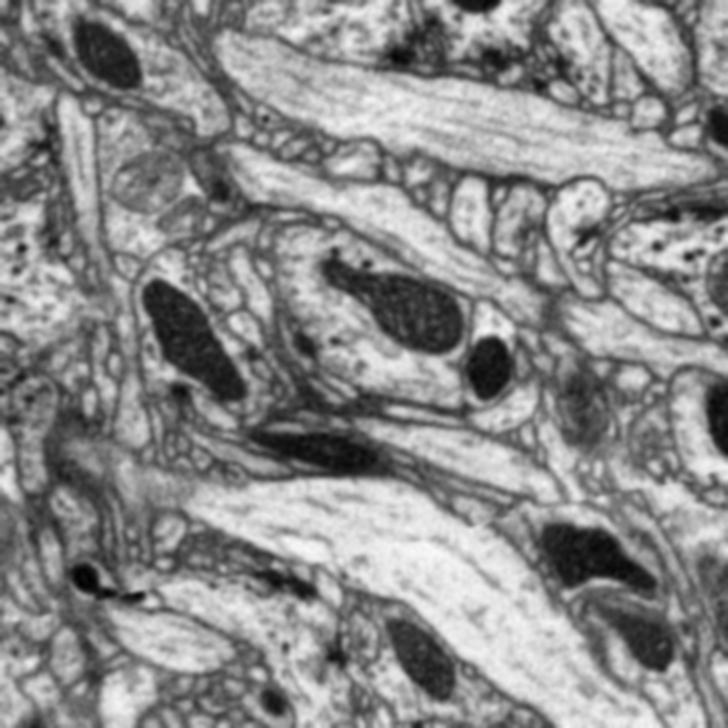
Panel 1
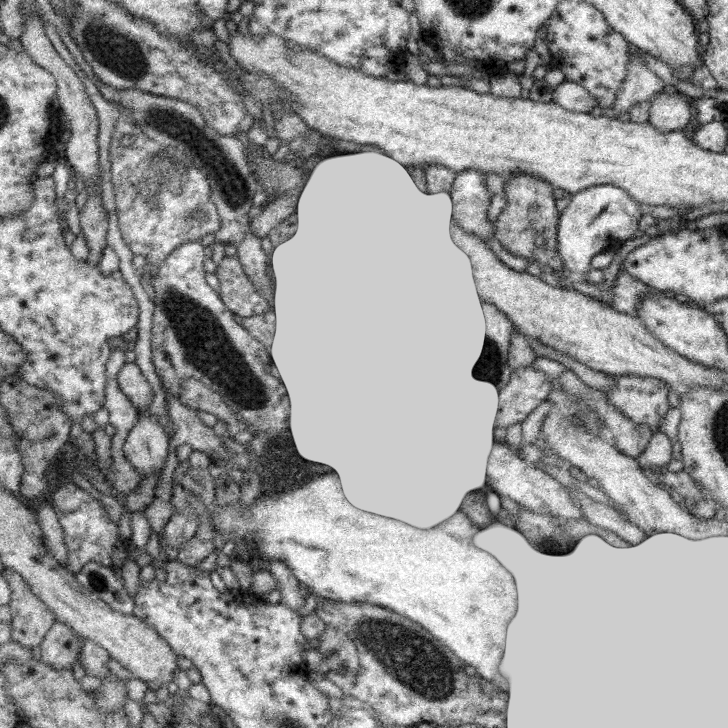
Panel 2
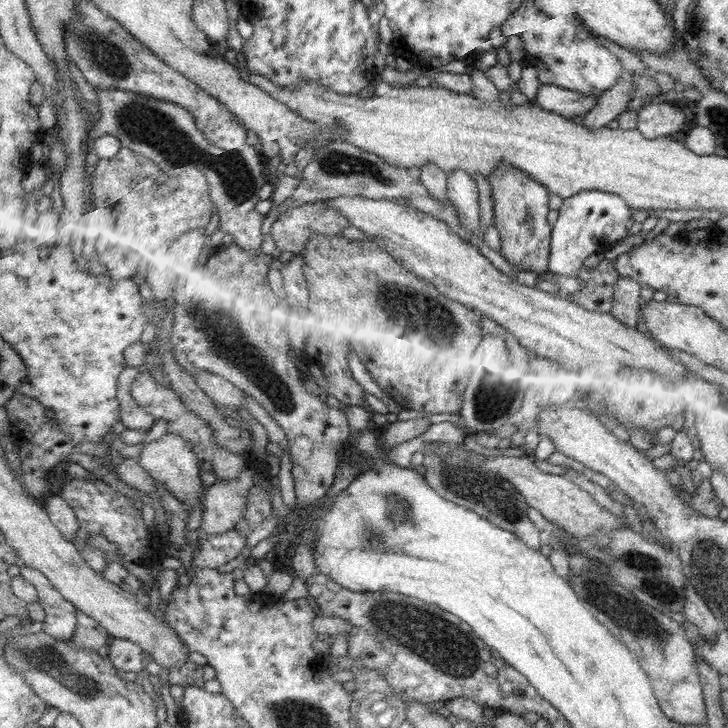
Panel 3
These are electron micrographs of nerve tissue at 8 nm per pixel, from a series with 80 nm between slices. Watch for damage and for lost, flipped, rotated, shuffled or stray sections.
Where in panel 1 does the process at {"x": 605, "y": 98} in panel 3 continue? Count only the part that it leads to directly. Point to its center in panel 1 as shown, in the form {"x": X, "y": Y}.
{"x": 627, "y": 85}

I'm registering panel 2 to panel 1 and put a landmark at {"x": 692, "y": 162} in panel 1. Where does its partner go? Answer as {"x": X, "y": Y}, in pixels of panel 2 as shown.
{"x": 716, "y": 168}

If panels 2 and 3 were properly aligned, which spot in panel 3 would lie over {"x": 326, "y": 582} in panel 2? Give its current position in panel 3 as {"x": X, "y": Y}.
{"x": 348, "y": 578}

